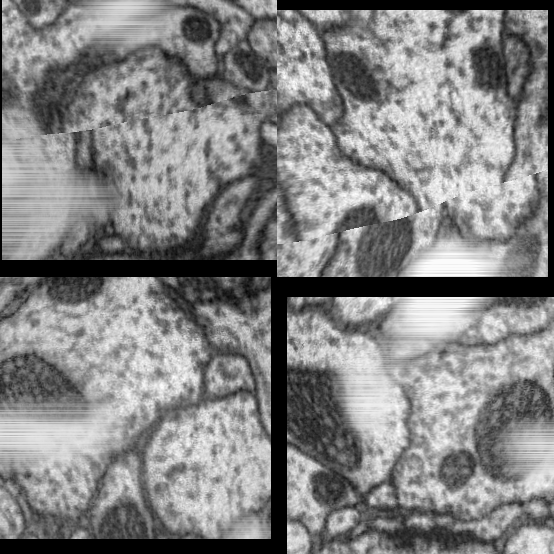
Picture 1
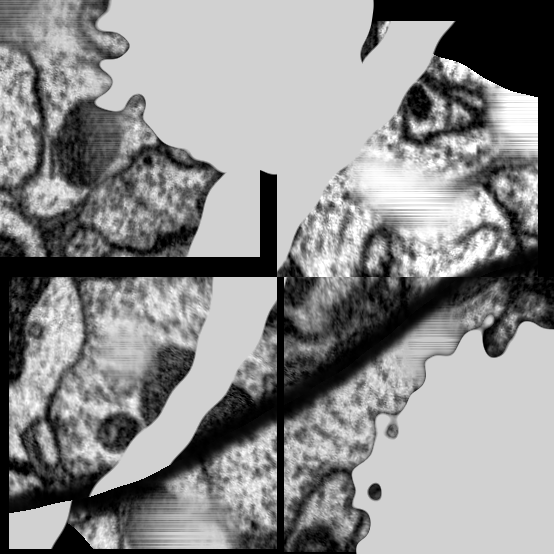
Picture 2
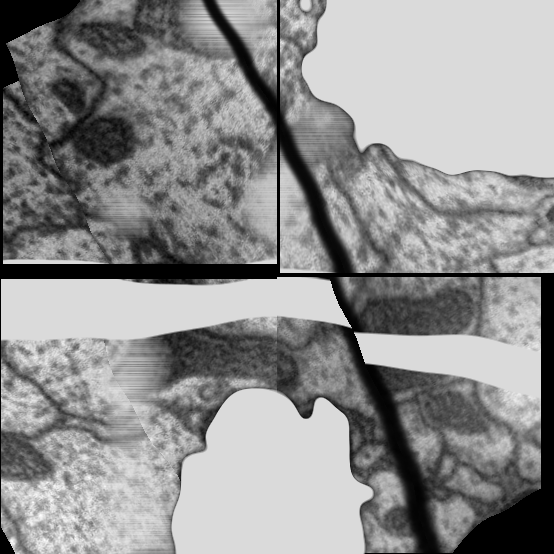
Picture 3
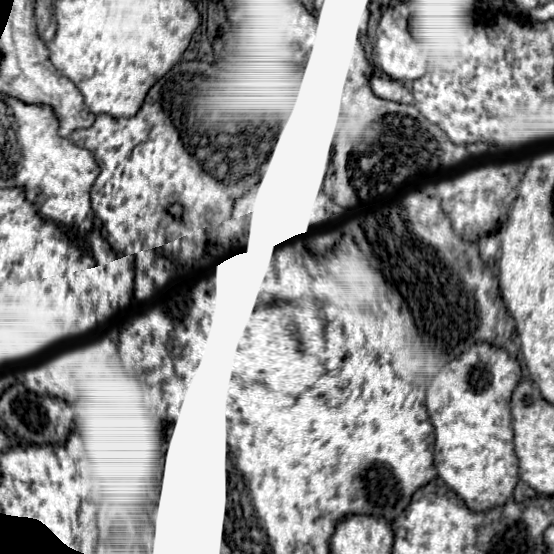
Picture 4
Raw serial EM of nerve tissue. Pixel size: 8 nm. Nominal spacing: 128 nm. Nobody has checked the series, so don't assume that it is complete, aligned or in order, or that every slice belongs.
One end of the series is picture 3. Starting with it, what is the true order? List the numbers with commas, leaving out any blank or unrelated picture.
3, 4, 1, 2

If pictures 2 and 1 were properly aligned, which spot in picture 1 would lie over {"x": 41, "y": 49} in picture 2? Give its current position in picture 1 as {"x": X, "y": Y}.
{"x": 298, "y": 172}

